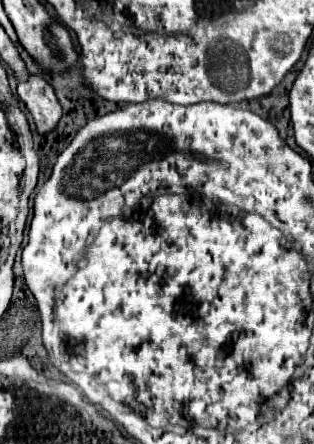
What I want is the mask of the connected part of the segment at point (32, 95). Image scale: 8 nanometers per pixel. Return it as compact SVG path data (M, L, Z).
M30 75L28 81L20 81L18 97L26 105L26 109L32 113L40 135L56 127L58 119L62 117L62 107L54 95L52 85L44 77Z

